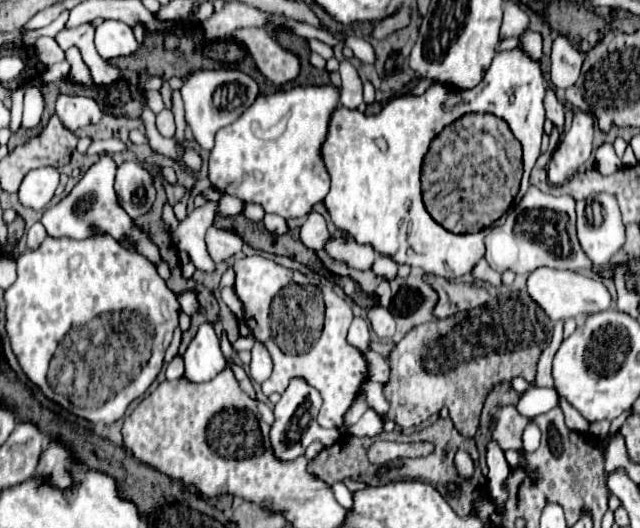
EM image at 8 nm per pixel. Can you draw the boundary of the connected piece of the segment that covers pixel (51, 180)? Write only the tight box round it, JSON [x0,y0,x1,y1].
[17,166,59,210]

